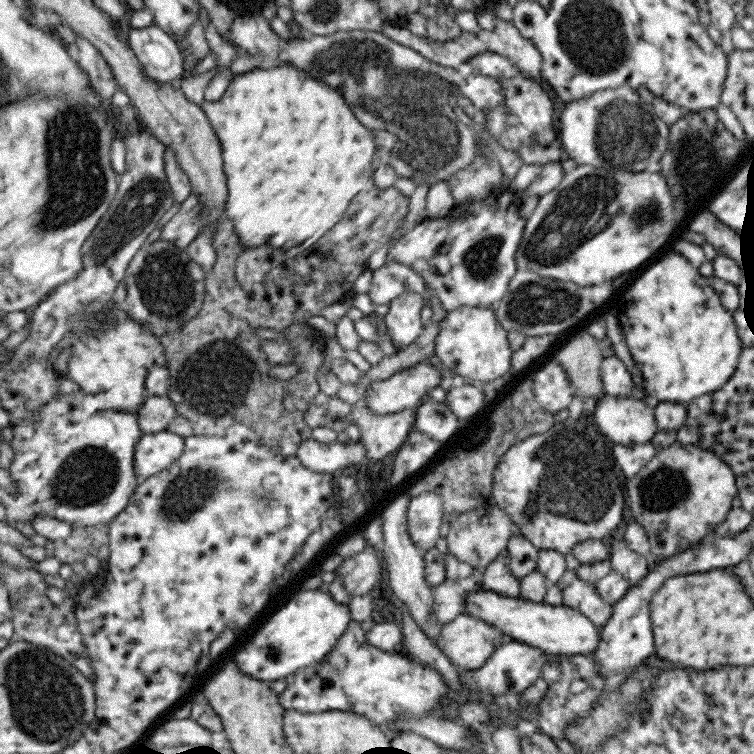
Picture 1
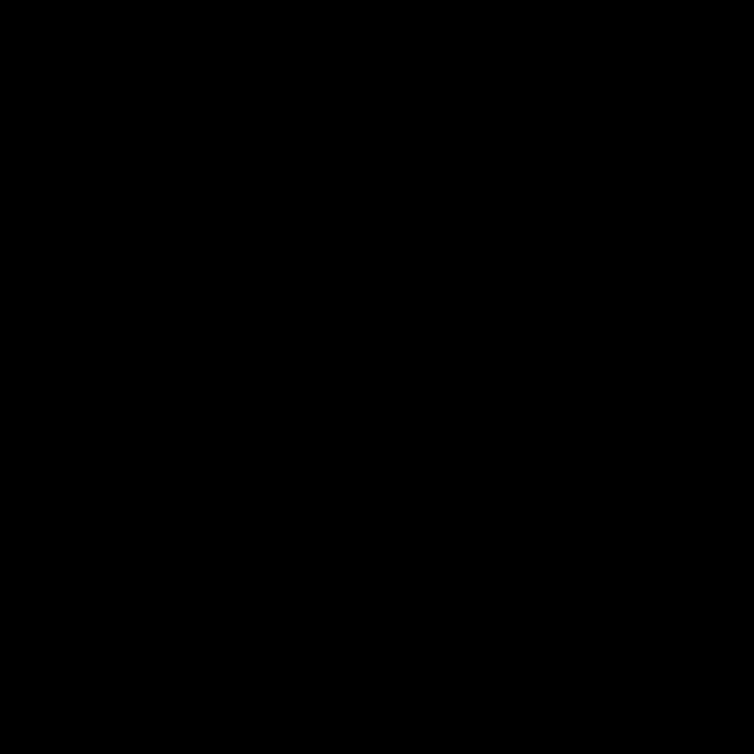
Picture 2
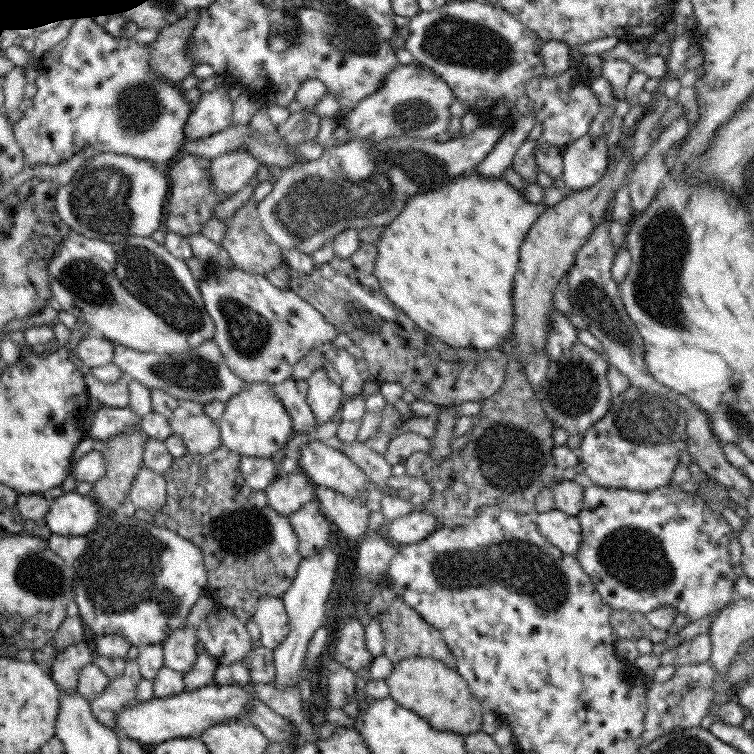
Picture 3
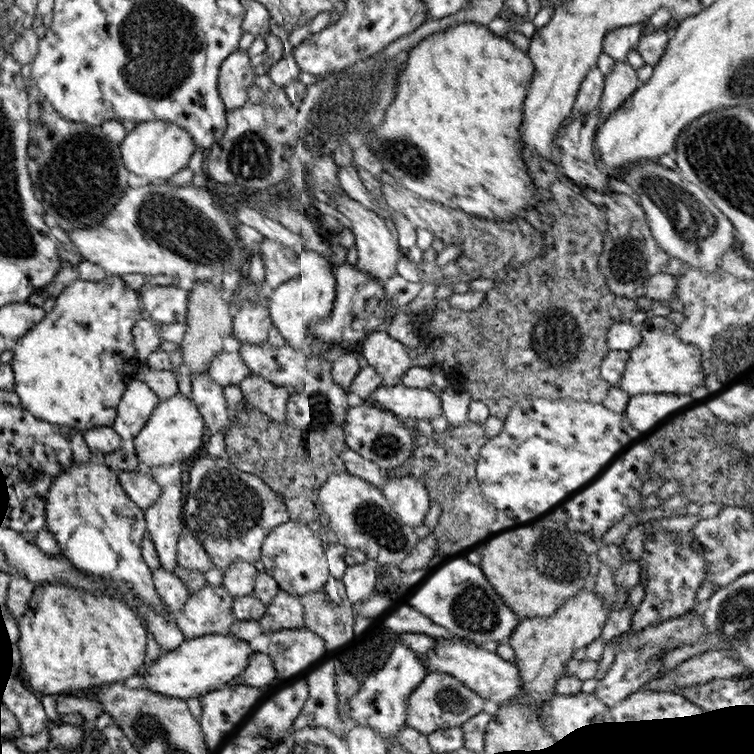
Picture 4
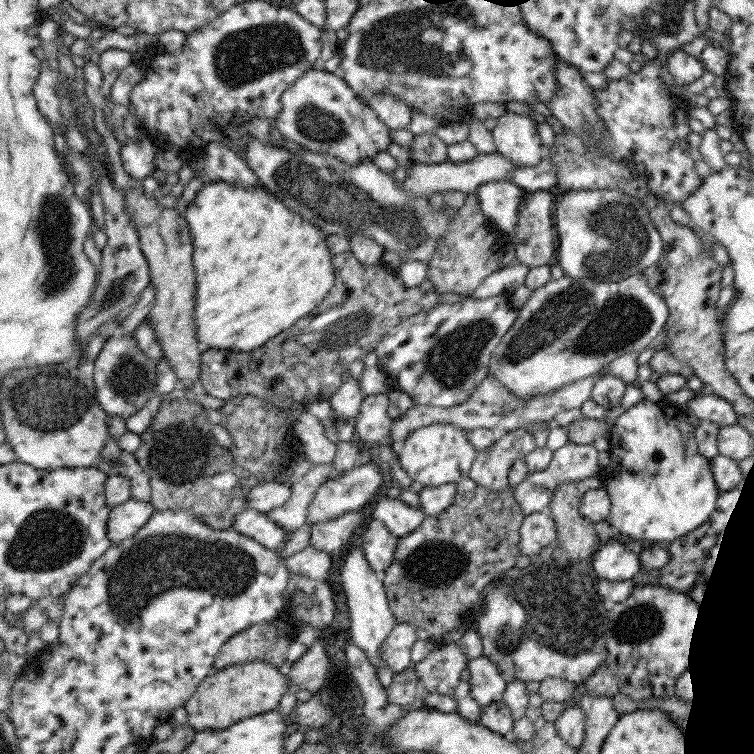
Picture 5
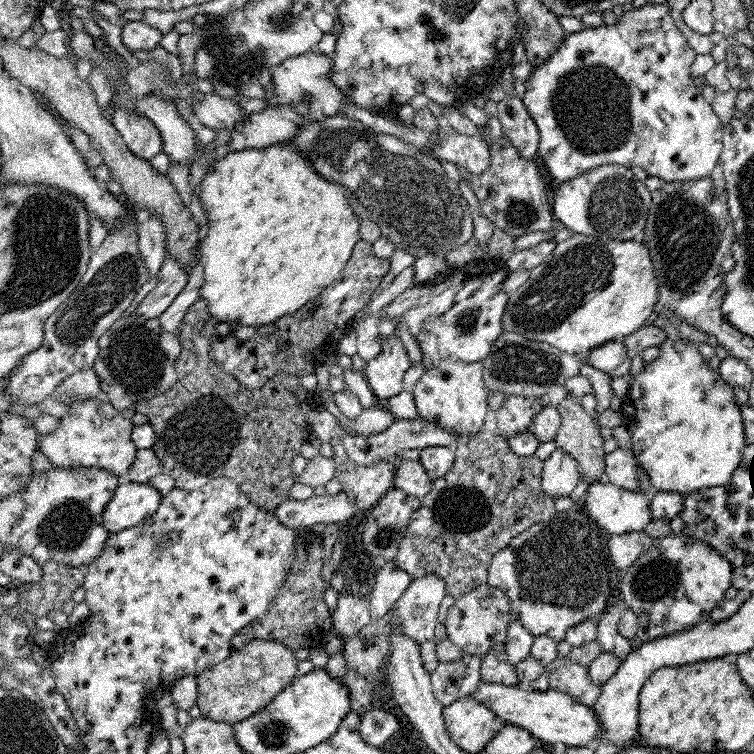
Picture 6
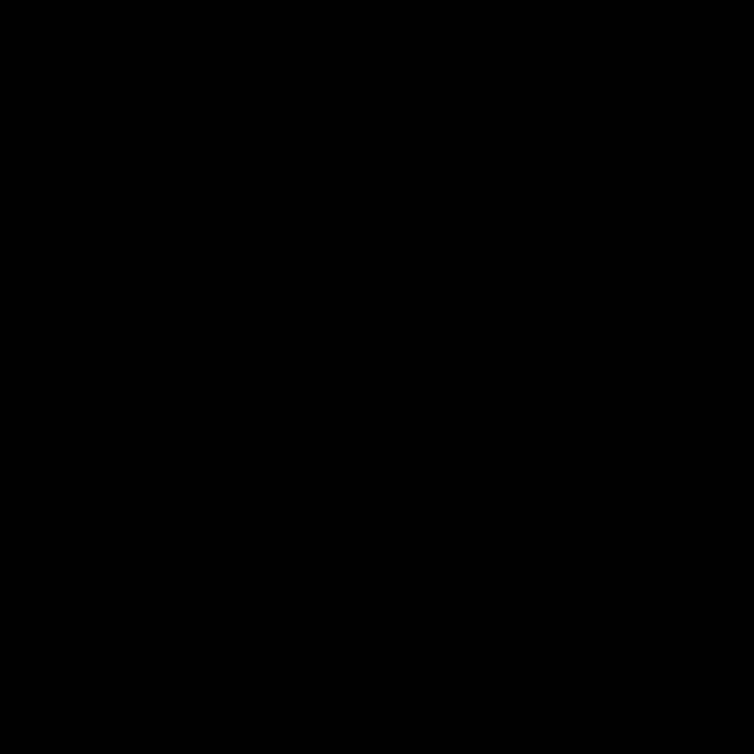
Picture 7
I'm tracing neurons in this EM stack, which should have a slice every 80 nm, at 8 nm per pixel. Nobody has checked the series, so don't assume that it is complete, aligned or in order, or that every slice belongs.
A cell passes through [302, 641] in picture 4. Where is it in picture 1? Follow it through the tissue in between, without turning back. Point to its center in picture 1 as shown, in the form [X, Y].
[467, 643]

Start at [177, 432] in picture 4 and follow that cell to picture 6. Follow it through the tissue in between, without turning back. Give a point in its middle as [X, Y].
[620, 511]

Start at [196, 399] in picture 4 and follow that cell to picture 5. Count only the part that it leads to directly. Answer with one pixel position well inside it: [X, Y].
[538, 531]

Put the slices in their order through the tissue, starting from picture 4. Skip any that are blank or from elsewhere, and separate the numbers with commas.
4, 6, 1, 3, 5

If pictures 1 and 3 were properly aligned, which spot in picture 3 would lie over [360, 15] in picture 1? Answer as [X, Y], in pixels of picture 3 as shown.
[383, 117]

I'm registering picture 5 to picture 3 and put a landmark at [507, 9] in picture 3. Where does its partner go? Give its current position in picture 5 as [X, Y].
[232, 8]

